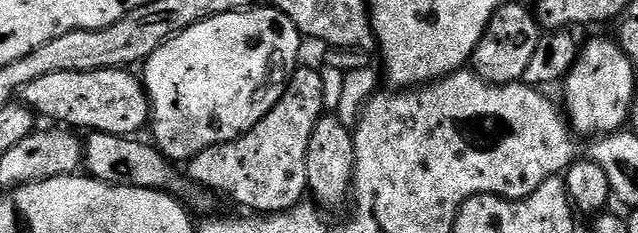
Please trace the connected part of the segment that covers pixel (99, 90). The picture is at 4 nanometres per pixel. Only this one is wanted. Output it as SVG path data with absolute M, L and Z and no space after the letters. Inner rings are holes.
M129 69L120 70L97 70L96 72L52 72L52 76L40 76L40 80L32 80L32 84L22 87L20 91L20 101L22 105L27 106L29 110L34 111L35 115L51 118L51 123L61 124L66 128L73 128L78 132L93 132L96 134L125 134L127 136L137 135L137 130L147 129L150 117L150 97L146 94L146 87L137 73L131 72Z

